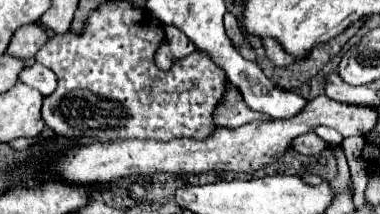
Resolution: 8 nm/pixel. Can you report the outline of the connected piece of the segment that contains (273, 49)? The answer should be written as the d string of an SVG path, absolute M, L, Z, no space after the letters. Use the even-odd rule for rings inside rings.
M264 37L264 39L262 39L262 45L264 45L266 59L268 59L272 65L276 65L276 67L288 67L288 65L294 65L296 61L300 61L300 57L290 55L288 51L284 51L284 47L282 47L278 41L270 39L270 37Z

